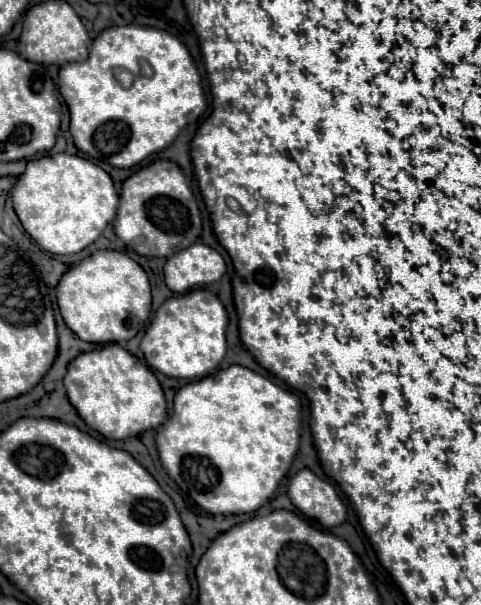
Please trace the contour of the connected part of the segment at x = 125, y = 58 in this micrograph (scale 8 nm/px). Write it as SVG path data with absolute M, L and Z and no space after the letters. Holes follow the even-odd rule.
M136 24L102 30L98 38L94 38L90 54L84 62L70 62L60 68L58 88L70 110L70 134L76 148L86 152L90 158L104 160L116 168L132 168L150 154L168 148L178 132L207 108L201 77L190 58L188 48L166 30ZM140 60L146 60L152 68L150 84L132 84L130 88L120 86L120 82L116 82L114 68L124 68L136 76L140 74Z

